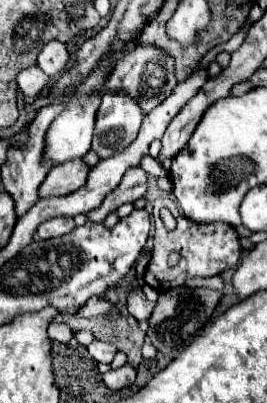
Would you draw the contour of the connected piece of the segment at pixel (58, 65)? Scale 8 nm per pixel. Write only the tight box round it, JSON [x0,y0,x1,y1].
[38,41,70,77]

